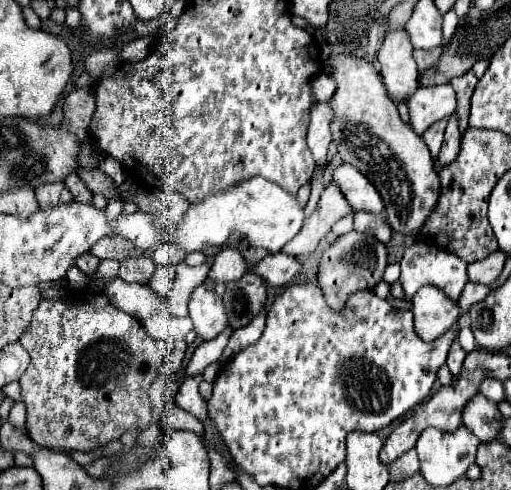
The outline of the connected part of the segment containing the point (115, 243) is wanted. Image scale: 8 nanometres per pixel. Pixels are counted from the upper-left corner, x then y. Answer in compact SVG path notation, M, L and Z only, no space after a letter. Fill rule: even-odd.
M105 236L99 240L99 244L93 244L91 254L97 258L113 258L113 260L125 260L133 254L133 244L129 240L121 240L121 236Z

